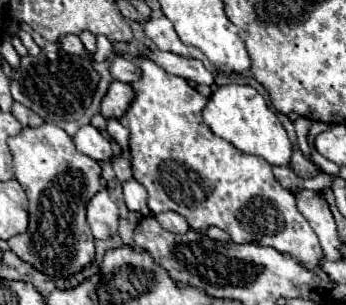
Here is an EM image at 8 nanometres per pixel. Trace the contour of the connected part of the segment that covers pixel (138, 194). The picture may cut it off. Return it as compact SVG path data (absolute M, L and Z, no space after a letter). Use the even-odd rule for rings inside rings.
M131 180L131 182L124 182L123 195L127 208L133 212L141 212L143 216L149 216L149 207L147 204L148 194L147 191L139 182ZM129 184L129 186L127 186Z

